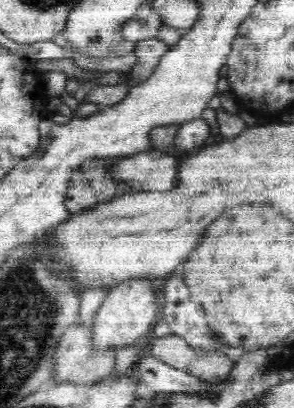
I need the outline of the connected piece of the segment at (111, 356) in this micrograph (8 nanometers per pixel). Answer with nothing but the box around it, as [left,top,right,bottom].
[53,326,117,384]

